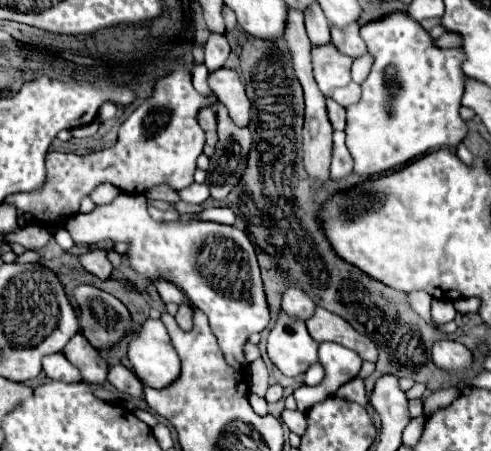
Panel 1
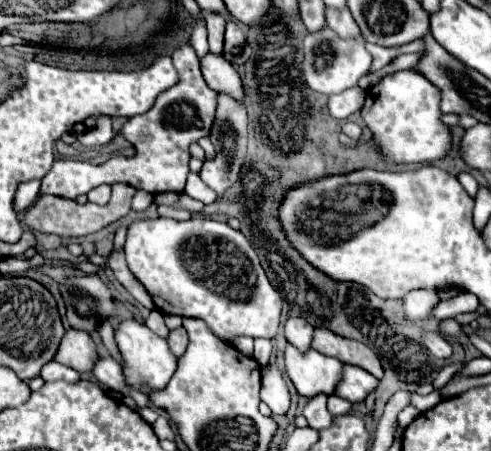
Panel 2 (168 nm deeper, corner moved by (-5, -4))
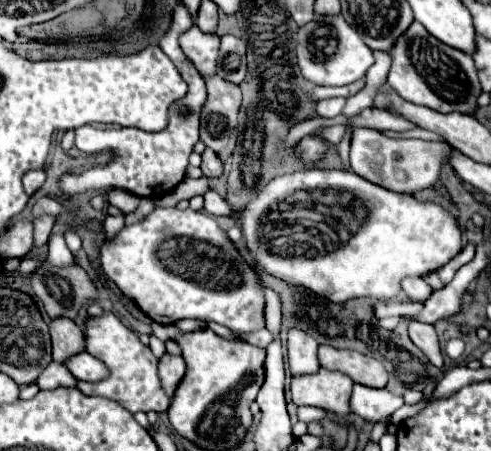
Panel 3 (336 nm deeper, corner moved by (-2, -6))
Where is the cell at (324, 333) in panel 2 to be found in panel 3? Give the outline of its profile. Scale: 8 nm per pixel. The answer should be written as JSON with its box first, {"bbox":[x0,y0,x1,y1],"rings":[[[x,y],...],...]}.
{"bbox":[319,346,387,388],"rings":[[[319,346],[319,362],[327,370],[337,370],[353,378],[355,384],[385,388],[387,370],[383,364],[371,356],[359,354],[355,350],[337,350],[333,346]]]}

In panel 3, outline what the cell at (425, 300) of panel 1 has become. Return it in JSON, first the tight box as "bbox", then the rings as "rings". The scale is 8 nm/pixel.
{"bbox":[401,278,433,302],"rings":[[[403,278],[401,288],[405,290],[405,294],[407,294],[411,300],[417,300],[417,302],[425,302],[425,300],[431,296],[431,292],[433,292],[433,290],[425,284],[423,278]]]}

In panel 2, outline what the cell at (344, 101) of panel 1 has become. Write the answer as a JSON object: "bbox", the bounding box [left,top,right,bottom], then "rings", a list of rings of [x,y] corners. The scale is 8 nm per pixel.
{"bbox":[328,86,366,120],"rings":[[[354,86],[354,88],[348,88],[346,92],[340,92],[340,94],[334,94],[330,96],[328,100],[328,108],[330,108],[330,114],[338,120],[344,120],[348,118],[350,114],[358,112],[362,108],[366,100],[366,92],[360,88],[360,86]]]}

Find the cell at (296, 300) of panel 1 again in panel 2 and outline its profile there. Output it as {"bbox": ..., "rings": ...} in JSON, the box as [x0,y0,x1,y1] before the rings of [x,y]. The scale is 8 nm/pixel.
{"bbox":[286,316,314,352],"rings":[[[300,316],[288,318],[288,322],[286,322],[286,338],[288,338],[288,342],[292,342],[302,352],[310,348],[312,330],[314,330],[314,326],[310,322],[302,320]]]}

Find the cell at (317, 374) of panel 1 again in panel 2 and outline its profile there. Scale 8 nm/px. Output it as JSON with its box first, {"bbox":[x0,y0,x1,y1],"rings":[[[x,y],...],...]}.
{"bbox":[304,394,332,430],"rings":[[[316,394],[314,398],[310,398],[310,402],[304,408],[304,416],[308,420],[308,426],[320,430],[320,428],[328,428],[332,422],[332,414],[326,410],[326,394]]]}

